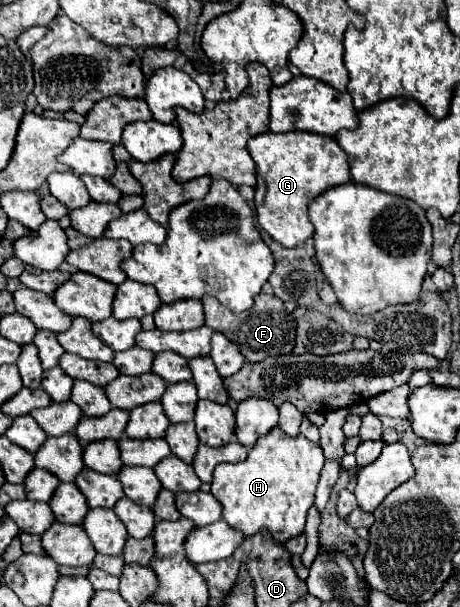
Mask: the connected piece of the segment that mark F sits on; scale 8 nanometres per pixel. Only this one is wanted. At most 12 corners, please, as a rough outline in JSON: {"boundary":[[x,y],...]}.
{"boundary":[[262,292],[230,312],[204,296],[206,326],[238,344],[248,362],[294,350],[296,320]]}

